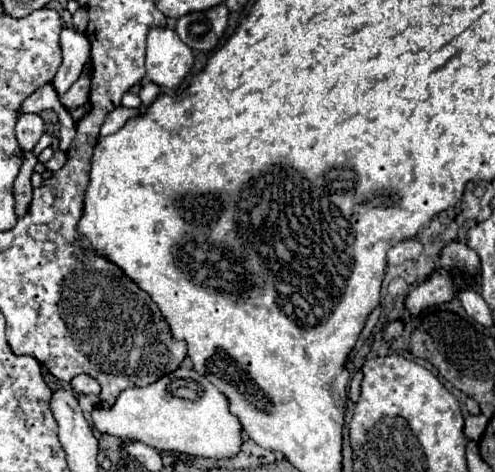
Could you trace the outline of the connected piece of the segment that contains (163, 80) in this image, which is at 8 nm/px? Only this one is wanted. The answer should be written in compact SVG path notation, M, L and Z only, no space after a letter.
M162 27L162 29L152 29L148 35L148 45L146 45L146 77L166 89L176 89L184 77L190 73L194 65L194 53L190 47L186 47L180 37L176 35L174 29Z

